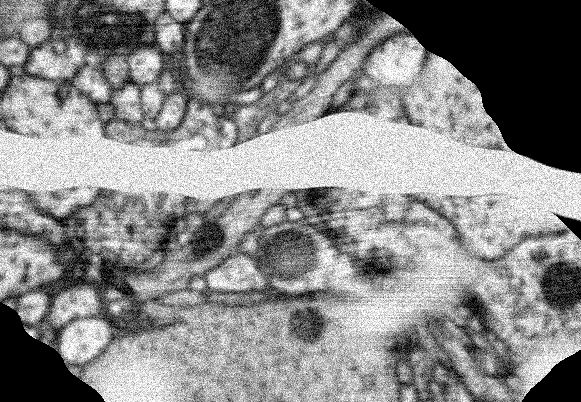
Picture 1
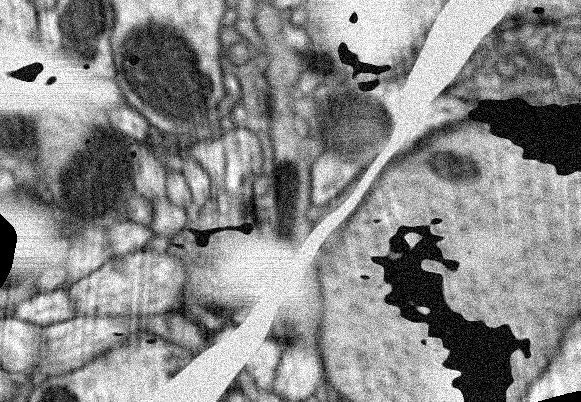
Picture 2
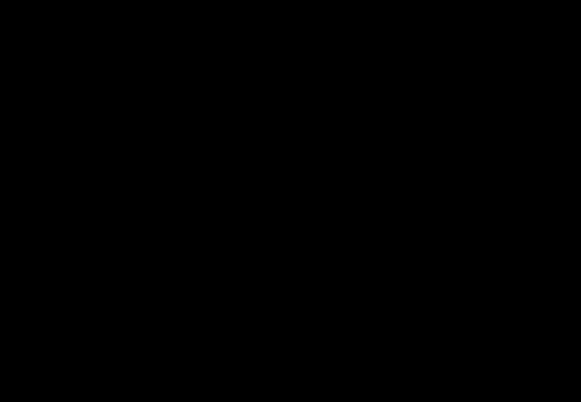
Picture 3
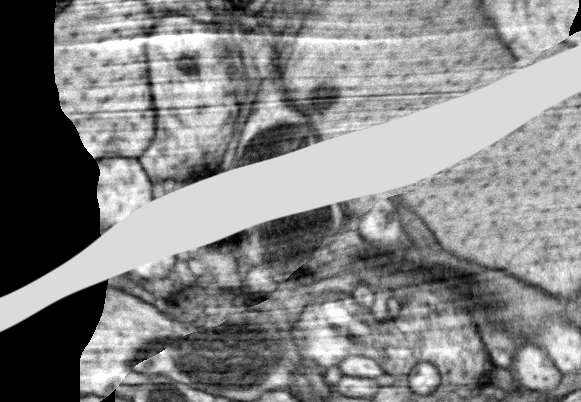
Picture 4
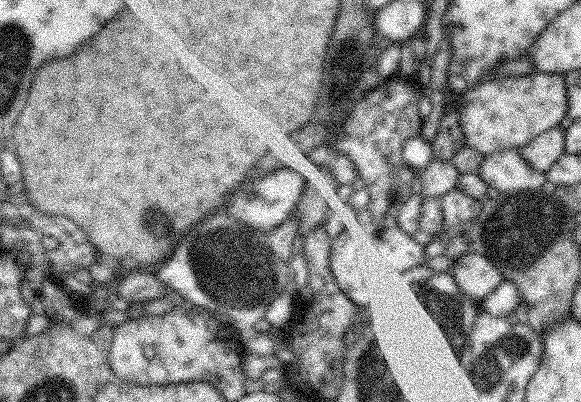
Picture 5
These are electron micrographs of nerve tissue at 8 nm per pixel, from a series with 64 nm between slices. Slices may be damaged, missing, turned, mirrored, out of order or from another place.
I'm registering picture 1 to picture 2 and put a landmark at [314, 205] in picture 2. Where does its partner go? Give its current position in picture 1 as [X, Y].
[202, 280]

